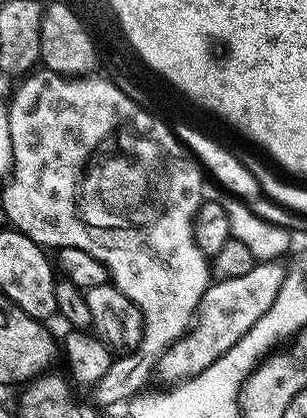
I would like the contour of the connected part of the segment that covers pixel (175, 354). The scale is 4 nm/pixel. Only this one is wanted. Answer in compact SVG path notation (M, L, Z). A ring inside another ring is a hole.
M260 261L243 276L215 280L209 284L200 298L193 323L156 360L154 369L156 373L160 372L164 384L174 385L194 378L241 340L277 299L286 274L280 266L276 261Z

